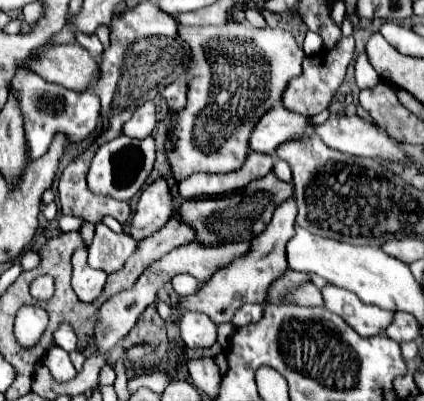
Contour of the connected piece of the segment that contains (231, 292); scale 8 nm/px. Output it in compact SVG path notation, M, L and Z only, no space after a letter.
M291 197L275 209L271 223L259 237L253 239L251 251L247 255L243 255L243 257L231 261L231 265L219 269L219 273L215 273L215 277L211 281L207 281L207 285L201 285L199 293L195 293L191 297L181 297L179 313L183 315L183 309L195 309L195 311L207 313L219 325L219 323L229 323L233 319L235 311L239 309L239 305L243 305L243 303L263 305L271 283L277 281L279 277L283 277L285 271L289 269L287 257L285 257L285 243L295 233L295 229L293 229L295 217L297 217L297 203L295 203L295 197Z

